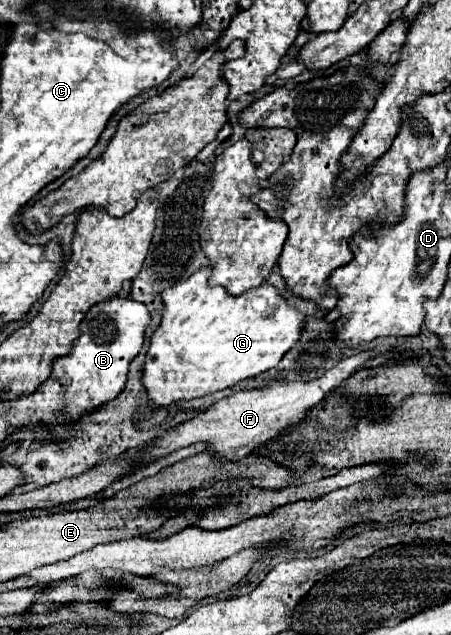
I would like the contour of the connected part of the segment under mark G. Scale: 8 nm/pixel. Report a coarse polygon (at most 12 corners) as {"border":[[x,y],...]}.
{"border":[[210,267],[164,289],[150,413],[276,367],[304,315]]}

